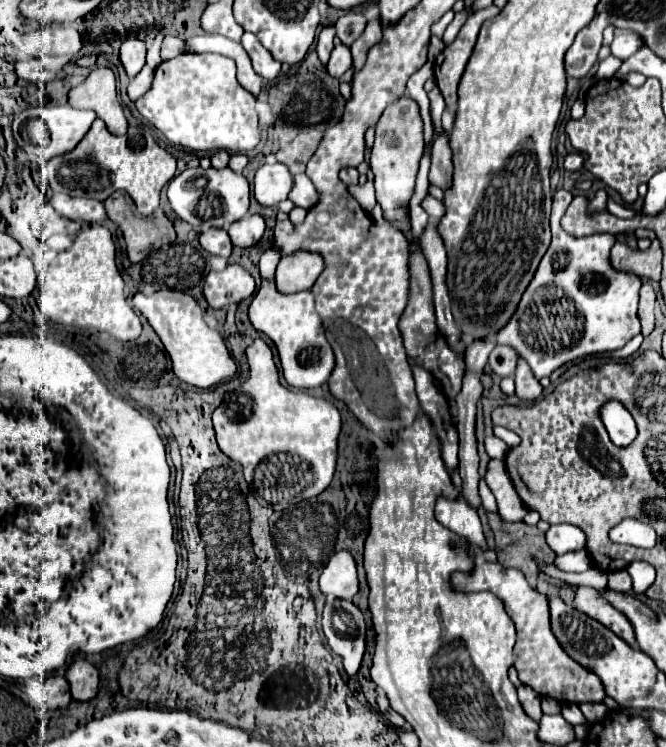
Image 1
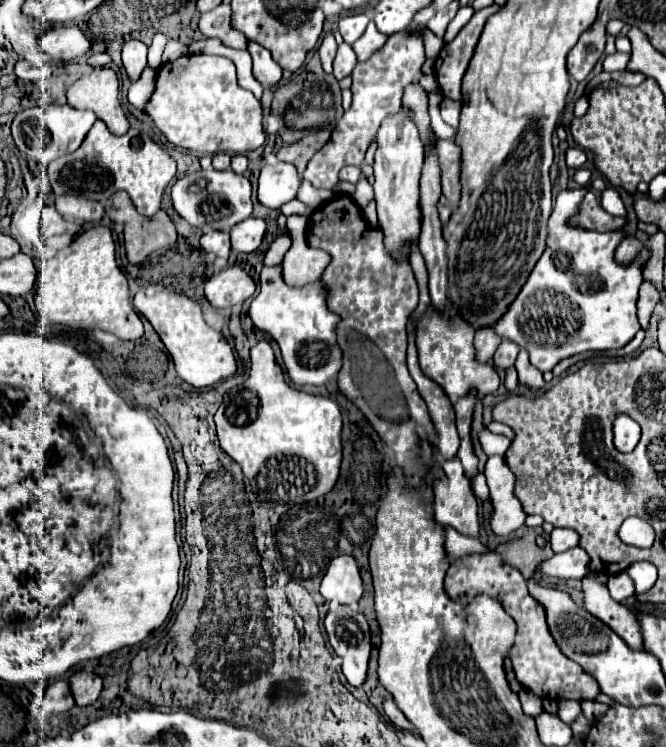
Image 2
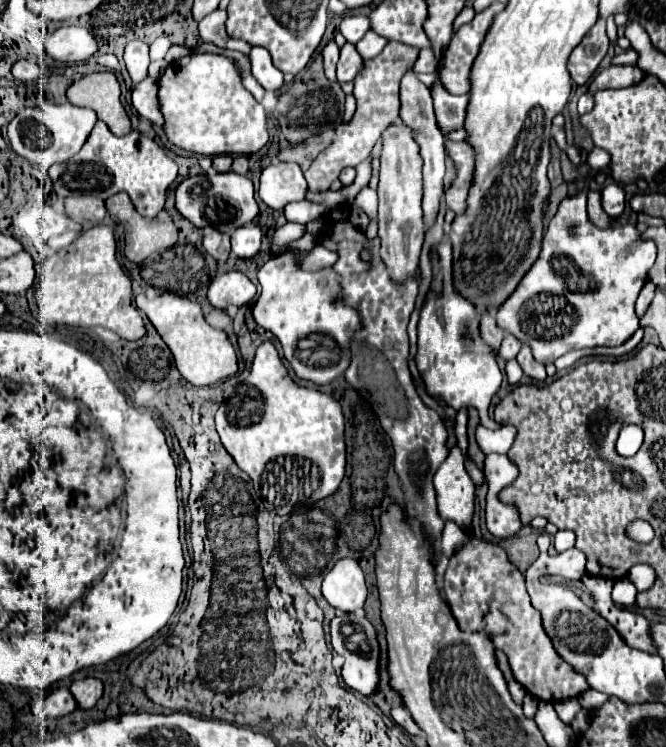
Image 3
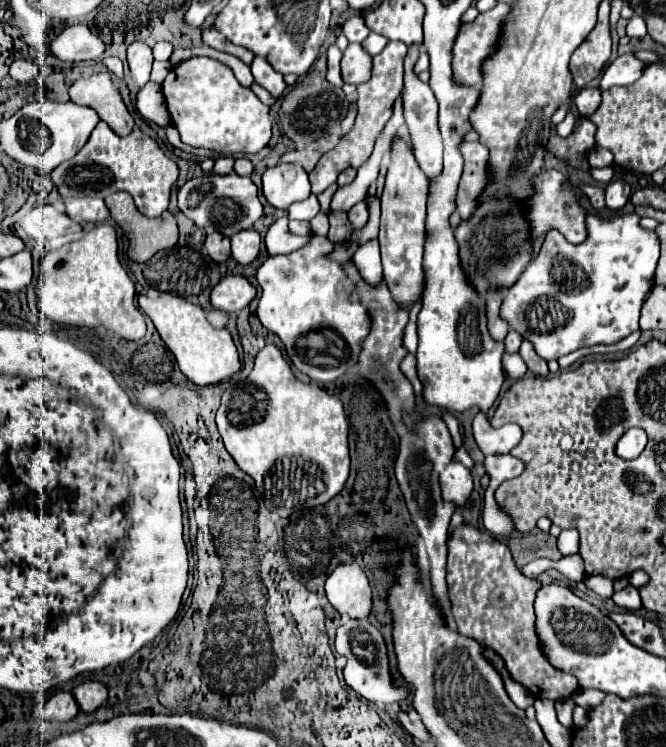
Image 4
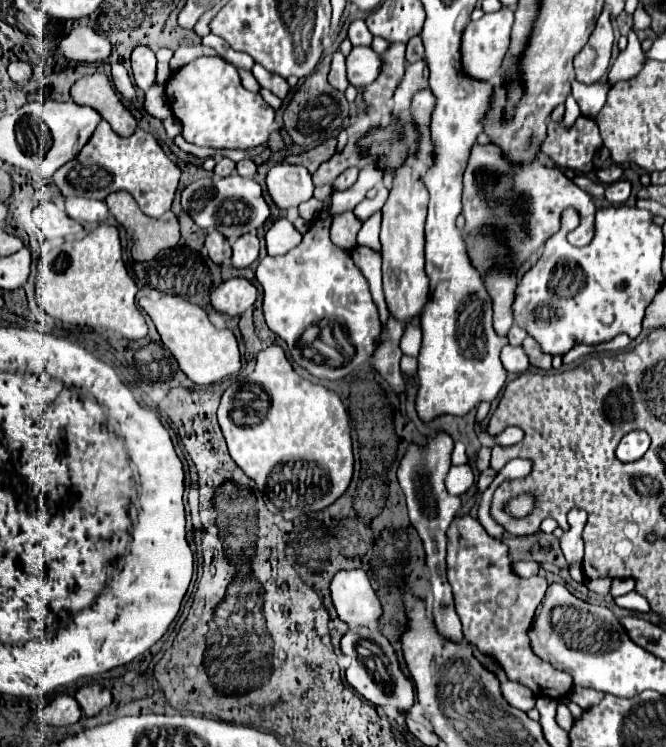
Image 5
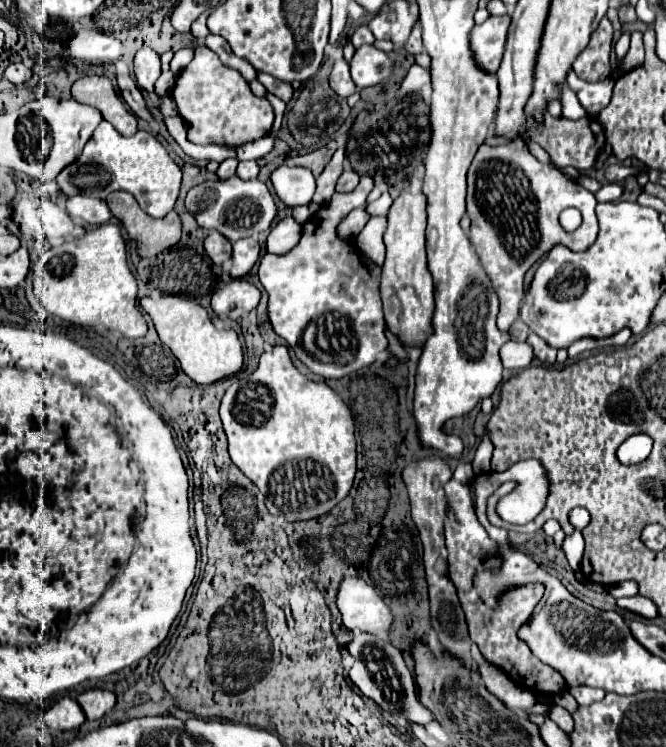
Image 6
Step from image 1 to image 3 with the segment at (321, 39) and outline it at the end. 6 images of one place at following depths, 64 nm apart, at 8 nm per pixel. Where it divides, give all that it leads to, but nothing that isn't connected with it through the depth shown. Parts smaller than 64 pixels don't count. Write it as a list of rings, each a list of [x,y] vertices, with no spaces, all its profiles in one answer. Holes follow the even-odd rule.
[[[330,40],[330,42],[324,46],[324,50],[322,50],[326,78],[332,80],[332,82],[338,82],[338,78],[336,78],[336,62],[338,62],[338,54],[340,54],[340,48],[336,46],[334,40]]]

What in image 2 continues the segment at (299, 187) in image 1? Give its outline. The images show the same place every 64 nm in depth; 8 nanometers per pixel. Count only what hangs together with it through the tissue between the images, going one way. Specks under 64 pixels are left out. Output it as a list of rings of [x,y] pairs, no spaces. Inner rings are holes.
[[[302,180],[302,190],[298,190],[298,200],[302,200],[308,206],[322,206],[334,198],[332,190],[316,190],[310,186],[310,182]]]

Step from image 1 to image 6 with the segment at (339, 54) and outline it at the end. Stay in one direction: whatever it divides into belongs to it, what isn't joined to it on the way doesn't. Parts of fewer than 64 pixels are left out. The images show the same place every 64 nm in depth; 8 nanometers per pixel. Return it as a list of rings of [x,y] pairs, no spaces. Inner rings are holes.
[[[360,46],[350,62],[350,72],[358,88],[386,82],[394,72],[394,62],[388,54],[374,46]]]

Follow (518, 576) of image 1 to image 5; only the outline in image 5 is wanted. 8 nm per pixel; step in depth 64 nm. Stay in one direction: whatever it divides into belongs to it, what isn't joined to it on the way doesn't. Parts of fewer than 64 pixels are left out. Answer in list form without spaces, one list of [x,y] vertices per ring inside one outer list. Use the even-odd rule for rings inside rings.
[[[470,514],[454,516],[448,528],[448,580],[454,590],[456,610],[462,618],[468,642],[474,642],[480,652],[492,656],[514,682],[528,686],[536,696],[564,698],[572,688],[572,678],[558,672],[548,662],[540,660],[530,650],[526,630],[534,618],[534,610],[548,588],[546,578],[518,578],[510,570],[508,548],[486,534],[482,524]]]

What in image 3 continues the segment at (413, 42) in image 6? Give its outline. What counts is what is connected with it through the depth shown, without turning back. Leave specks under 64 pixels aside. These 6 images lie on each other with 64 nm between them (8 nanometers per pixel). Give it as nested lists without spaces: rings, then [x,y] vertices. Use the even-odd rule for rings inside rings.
[[[408,70],[402,78],[400,84],[400,118],[402,122],[412,130],[416,144],[420,146],[420,156],[422,156],[422,174],[424,174],[424,200],[422,200],[422,208],[424,208],[424,222],[426,226],[432,226],[436,222],[434,218],[434,210],[438,210],[440,200],[442,200],[442,178],[444,178],[444,138],[440,134],[440,128],[436,124],[436,114],[434,114],[434,106],[432,106],[432,96],[430,96],[430,88],[426,84],[422,84],[416,74],[412,70]]]

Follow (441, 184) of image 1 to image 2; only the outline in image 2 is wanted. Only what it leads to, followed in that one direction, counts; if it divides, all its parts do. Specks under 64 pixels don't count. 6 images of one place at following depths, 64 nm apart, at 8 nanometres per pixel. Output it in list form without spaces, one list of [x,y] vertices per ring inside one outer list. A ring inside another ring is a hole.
[[[438,140],[438,158],[442,162],[442,194],[450,206],[460,202],[460,172],[462,172],[462,150],[454,140]]]

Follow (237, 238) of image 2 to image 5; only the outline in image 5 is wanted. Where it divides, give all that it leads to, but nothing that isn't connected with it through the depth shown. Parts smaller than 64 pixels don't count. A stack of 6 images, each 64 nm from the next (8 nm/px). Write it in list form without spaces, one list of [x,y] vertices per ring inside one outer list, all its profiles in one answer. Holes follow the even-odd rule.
[[[244,234],[232,244],[234,268],[248,268],[256,258],[258,258],[258,238],[254,234]]]

